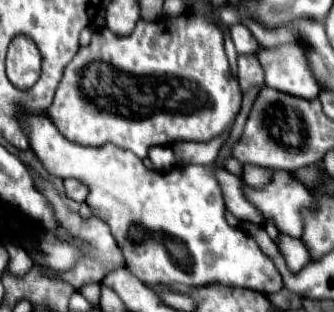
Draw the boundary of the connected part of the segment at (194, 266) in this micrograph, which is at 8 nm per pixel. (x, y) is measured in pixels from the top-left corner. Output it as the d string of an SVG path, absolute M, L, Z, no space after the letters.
M21 114L19 116L25 130L29 132L29 142L45 170L57 178L77 178L89 186L87 206L93 216L101 218L109 224L113 238L119 242L119 248L125 258L125 268L135 274L145 286L173 286L183 284L191 288L223 284L223 286L239 286L259 290L263 294L273 294L281 286L281 276L273 262L259 250L255 240L245 234L241 228L233 228L225 220L225 206L219 182L213 172L215 166L177 166L169 172L153 172L147 170L135 154L121 150L113 144L103 148L81 146L69 142L61 132L53 126L47 114Z

